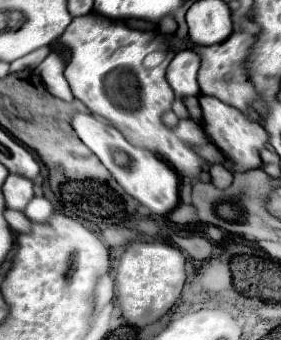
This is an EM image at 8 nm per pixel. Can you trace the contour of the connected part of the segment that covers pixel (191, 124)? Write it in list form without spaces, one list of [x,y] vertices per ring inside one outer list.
[[[79,16],[73,18],[61,42],[71,50],[65,78],[77,100],[93,114],[105,118],[113,128],[121,130],[133,146],[141,146],[163,158],[179,176],[201,180],[203,168],[209,162],[199,156],[193,146],[211,142],[203,126],[188,118],[181,119],[175,128],[169,128],[161,120],[175,100],[175,92],[165,80],[165,70],[175,54],[161,36],[133,30],[101,16]]]

